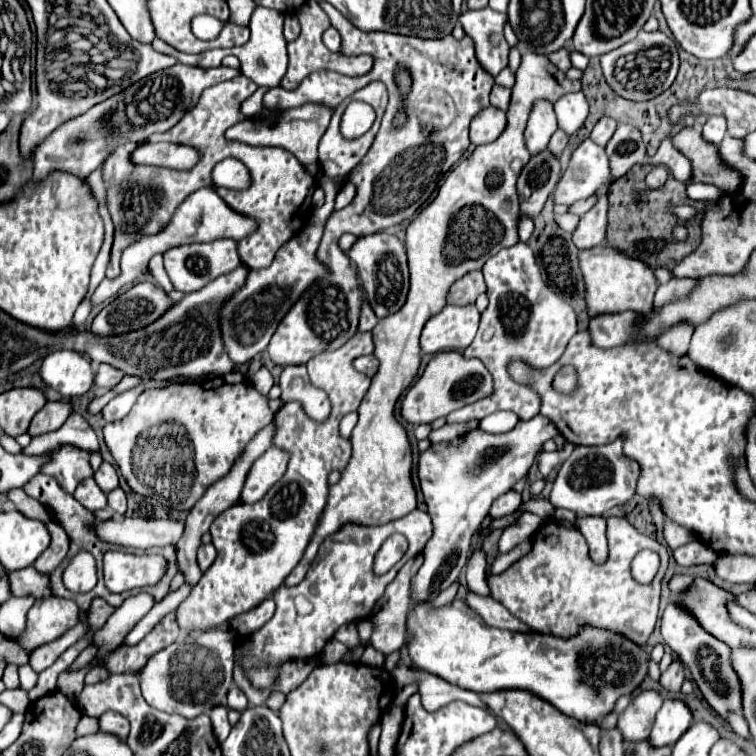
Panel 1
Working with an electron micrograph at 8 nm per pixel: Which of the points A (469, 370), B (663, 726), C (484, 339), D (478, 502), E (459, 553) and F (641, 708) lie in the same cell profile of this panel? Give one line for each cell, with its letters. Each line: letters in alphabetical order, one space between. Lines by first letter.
A
B
C
D E
F

